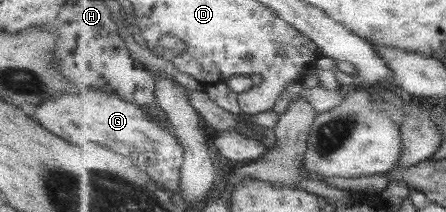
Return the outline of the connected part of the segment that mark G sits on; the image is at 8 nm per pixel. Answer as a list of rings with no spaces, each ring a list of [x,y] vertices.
[[[81,90],[82,93],[62,93],[58,99],[48,99],[36,107],[34,119],[43,127],[69,143],[98,143],[134,159],[162,189],[178,194],[181,189],[186,147],[168,125],[152,119],[140,104],[132,103],[118,94],[102,90]]]

